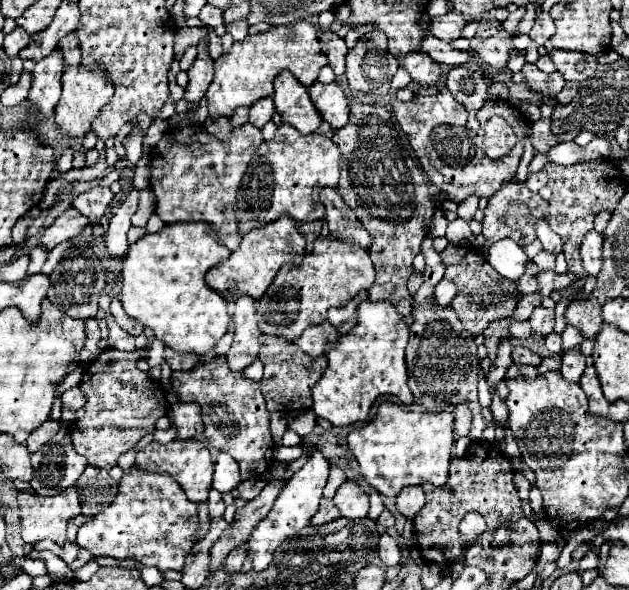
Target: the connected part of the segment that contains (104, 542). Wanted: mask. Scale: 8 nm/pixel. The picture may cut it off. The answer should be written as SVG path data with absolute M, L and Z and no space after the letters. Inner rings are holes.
M132 467L120 481L120 491L114 503L106 505L90 523L78 529L76 545L92 555L104 555L112 559L136 559L144 565L152 565L160 571L180 571L186 555L194 547L194 535L198 529L198 507L188 501L180 485L168 475L156 475Z

